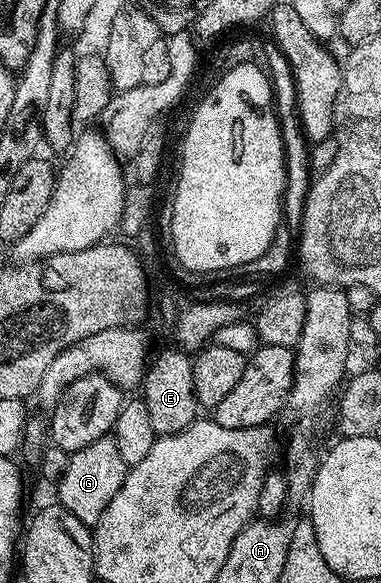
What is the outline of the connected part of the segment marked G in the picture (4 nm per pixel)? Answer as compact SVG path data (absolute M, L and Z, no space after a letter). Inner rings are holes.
M106 435L95 439L95 443L87 443L79 451L69 454L67 471L63 471L60 481L56 482L56 500L75 519L79 519L85 525L95 527L107 511L111 499L115 499L115 491L123 487L127 466L123 463L123 455L119 455L119 447L115 447L112 436Z

